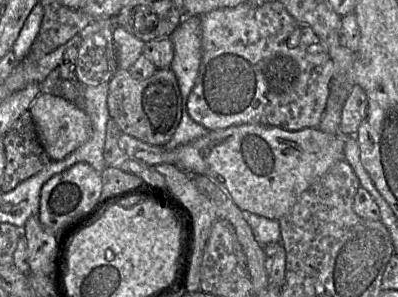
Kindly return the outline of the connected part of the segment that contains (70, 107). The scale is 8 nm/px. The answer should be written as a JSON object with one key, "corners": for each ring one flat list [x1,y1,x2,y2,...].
{"corners":[[42,92,29,108,41,145,52,161,64,159,84,144,92,135,92,123,88,115,67,99]]}

